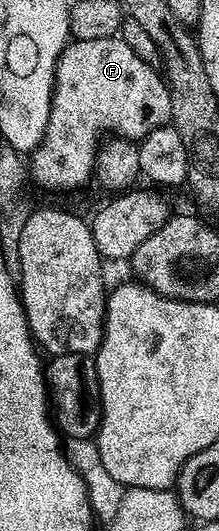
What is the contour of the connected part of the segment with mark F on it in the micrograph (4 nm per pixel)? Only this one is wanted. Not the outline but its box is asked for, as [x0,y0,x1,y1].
[28,36,171,190]

